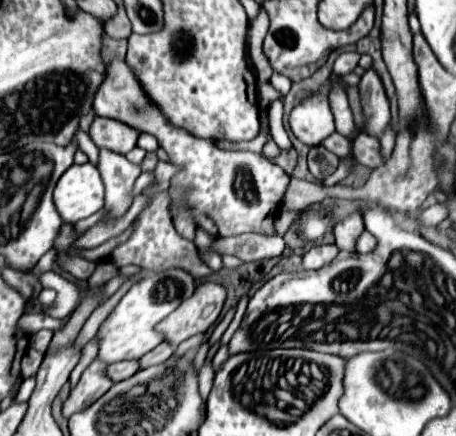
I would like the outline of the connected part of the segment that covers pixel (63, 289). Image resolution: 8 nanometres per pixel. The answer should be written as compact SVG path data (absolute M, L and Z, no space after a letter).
M50 271L50 273L44 273L40 279L42 279L42 285L54 289L58 293L58 297L56 297L54 305L48 309L40 307L38 301L28 301L24 313L48 313L52 317L66 317L68 313L72 313L80 305L82 297L80 297L78 287L72 285L70 281L66 281L62 275Z

